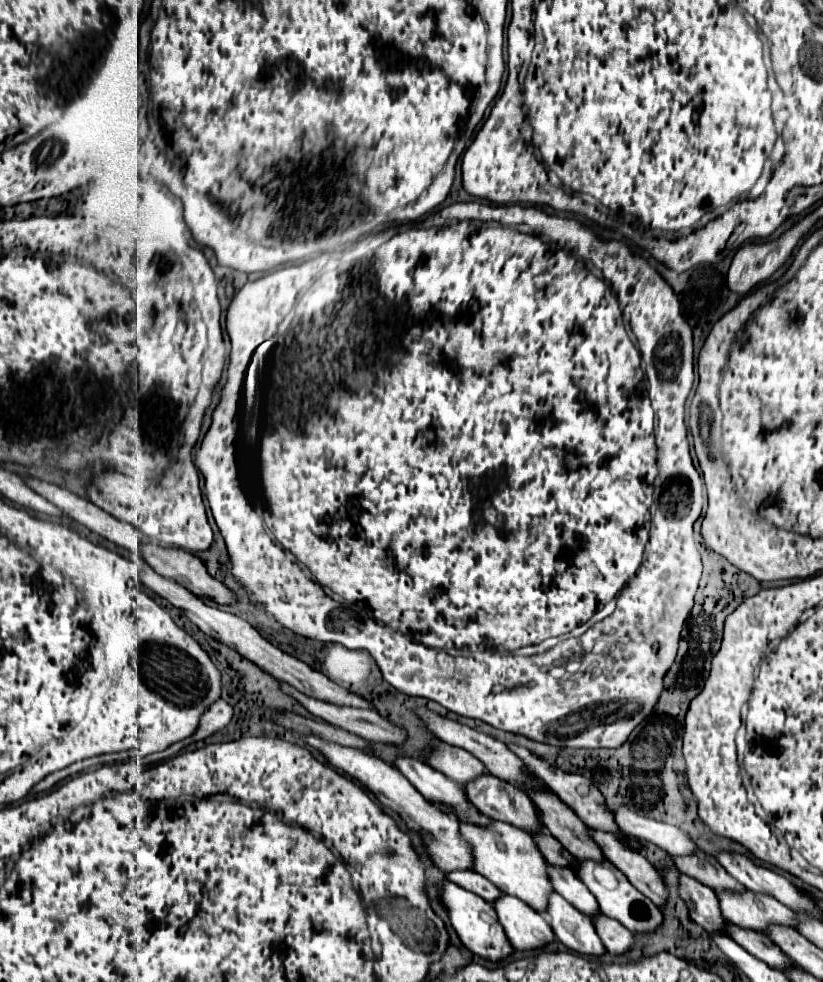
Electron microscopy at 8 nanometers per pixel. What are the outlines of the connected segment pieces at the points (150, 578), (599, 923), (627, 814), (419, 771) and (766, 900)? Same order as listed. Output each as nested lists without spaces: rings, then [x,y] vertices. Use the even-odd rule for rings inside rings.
[[[142,564],[142,582],[144,586],[148,586],[150,590],[154,590],[158,596],[162,596],[164,600],[168,600],[172,606],[184,610],[186,618],[196,624],[206,636],[214,638],[216,642],[232,648],[234,652],[238,652],[240,656],[244,656],[246,660],[250,660],[252,664],[256,664],[258,668],[262,668],[264,672],[272,674],[274,678],[278,680],[284,680],[286,684],[292,684],[296,690],[300,692],[306,692],[306,696],[312,696],[312,698],[318,698],[318,700],[328,700],[332,704],[340,704],[340,706],[358,706],[358,708],[372,708],[364,698],[360,698],[358,694],[352,694],[344,688],[340,688],[338,684],[334,684],[332,680],[328,680],[322,672],[310,668],[308,664],[304,664],[302,660],[282,652],[280,648],[272,646],[268,640],[264,640],[246,620],[230,614],[230,612],[222,612],[218,608],[212,608],[212,606],[206,606],[198,596],[194,596],[190,590],[186,590],[184,586],[180,586],[178,582],[172,582],[172,580],[166,580],[162,578],[160,574],[156,574],[148,564]]]
[[[596,914],[596,916],[592,916],[592,922],[594,922],[594,928],[596,928],[600,940],[604,942],[604,946],[610,954],[622,954],[622,952],[630,950],[630,946],[634,944],[632,932],[628,928],[624,928],[618,920],[608,918],[604,914]]]
[[[618,806],[614,810],[614,822],[624,836],[648,840],[664,848],[672,856],[684,856],[684,852],[696,852],[696,844],[676,826],[656,822],[644,814],[630,810],[628,806]]]
[[[396,756],[394,766],[410,780],[410,784],[426,798],[426,800],[436,800],[444,802],[448,806],[454,806],[458,818],[462,822],[470,824],[490,824],[492,820],[482,816],[464,796],[464,788],[456,784],[454,780],[448,780],[442,772],[436,772],[428,764],[424,764],[418,758],[406,758],[406,756]]]
[[[722,890],[716,892],[716,898],[720,902],[722,916],[744,928],[756,928],[764,932],[766,924],[786,924],[786,926],[796,924],[792,910],[780,904],[770,894],[752,892],[752,890],[744,890],[744,892]]]

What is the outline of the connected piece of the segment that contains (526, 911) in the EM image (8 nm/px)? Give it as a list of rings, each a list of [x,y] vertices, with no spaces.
[[[502,894],[492,902],[492,906],[498,914],[498,922],[502,924],[510,944],[516,950],[542,948],[554,940],[552,928],[548,926],[544,916],[516,896]]]

